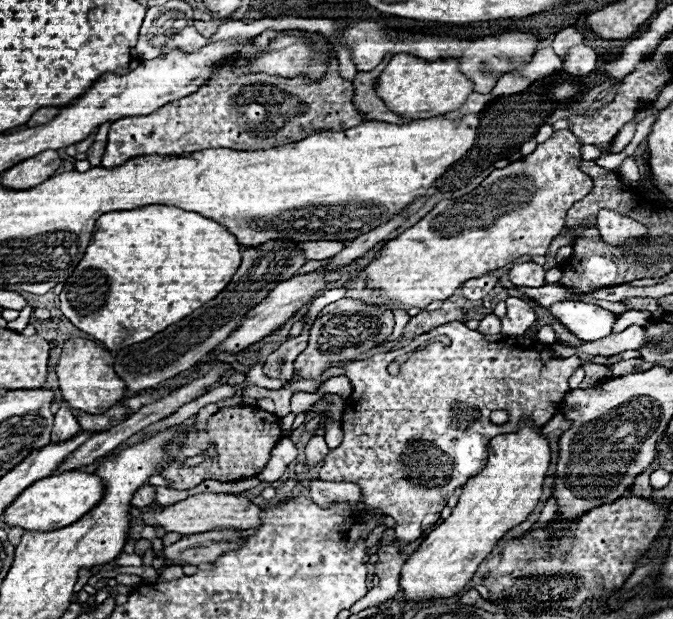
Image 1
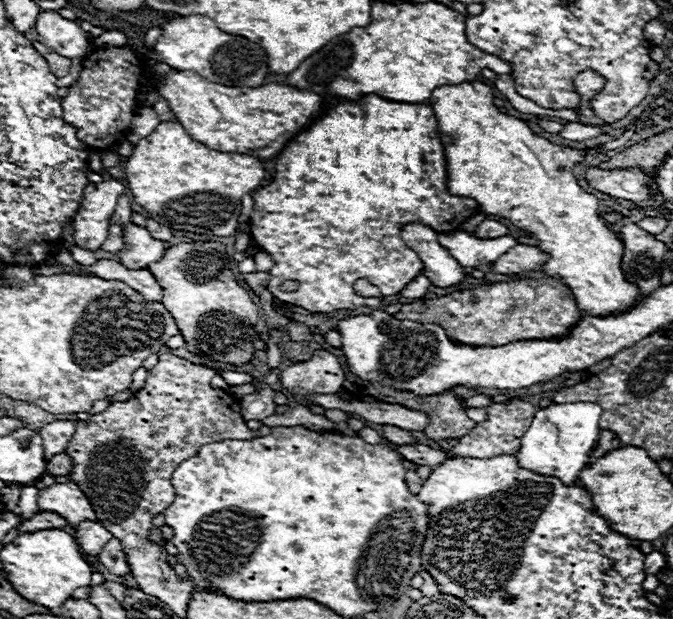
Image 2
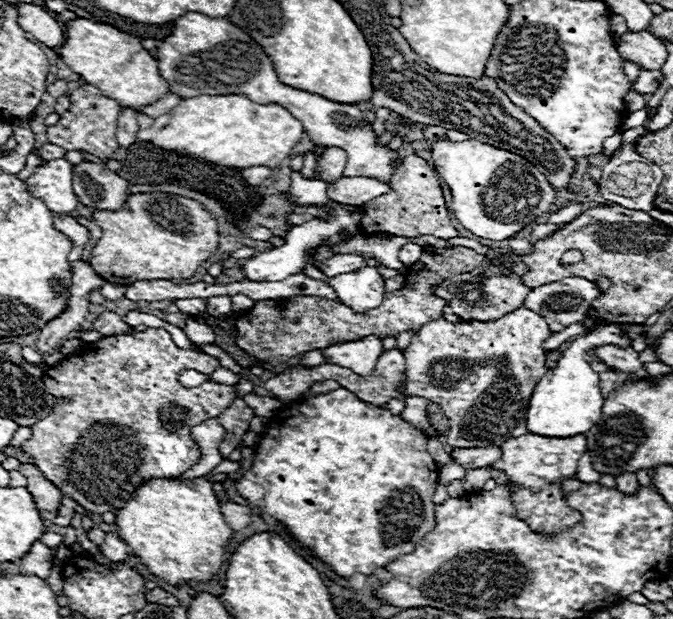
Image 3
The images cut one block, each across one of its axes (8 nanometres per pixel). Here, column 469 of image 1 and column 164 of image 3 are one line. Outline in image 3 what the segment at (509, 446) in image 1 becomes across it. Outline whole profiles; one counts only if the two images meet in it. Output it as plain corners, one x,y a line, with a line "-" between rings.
194,478
192,482
148,480
144,486
140,486
140,490
136,490
134,498
130,498
128,504
116,512
116,526
120,538
124,538
132,554
138,556
154,576
174,588
180,588
186,582
210,582
228,560
228,546
234,534
220,512
212,484
204,478

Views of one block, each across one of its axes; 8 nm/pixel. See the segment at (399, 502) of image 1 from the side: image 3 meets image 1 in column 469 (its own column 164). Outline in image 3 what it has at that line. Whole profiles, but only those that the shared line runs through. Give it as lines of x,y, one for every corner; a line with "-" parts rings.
148,328
146,332
106,336
90,342
42,376
48,394
68,398
70,402
54,406
44,420
32,424
32,438
22,444
22,452
34,460
38,470
64,496
78,502
86,512
116,512
120,510
118,504
128,502
146,480
178,478
198,464
202,452
192,440
190,430
208,418
218,418
230,406
236,392
234,386
211,381
187,388
178,382
178,376
182,370
196,370
208,376
218,366
220,362
212,356
180,350
164,328

